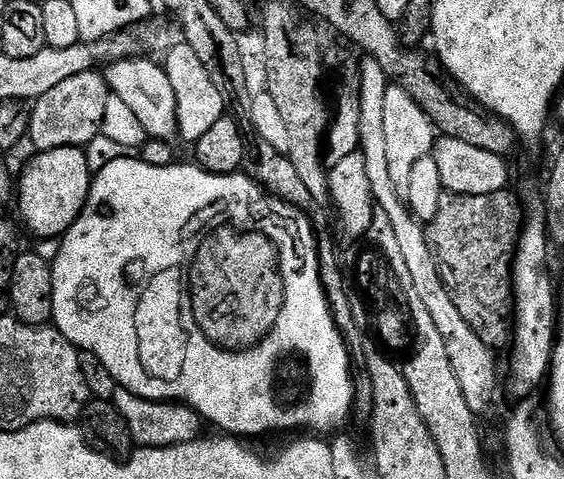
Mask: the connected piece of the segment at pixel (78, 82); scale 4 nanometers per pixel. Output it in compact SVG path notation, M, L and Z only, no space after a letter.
M97 70L75 74L59 82L59 86L54 86L47 90L47 94L32 101L28 143L33 143L37 152L89 146L93 139L101 136L103 113L110 94L104 75Z

